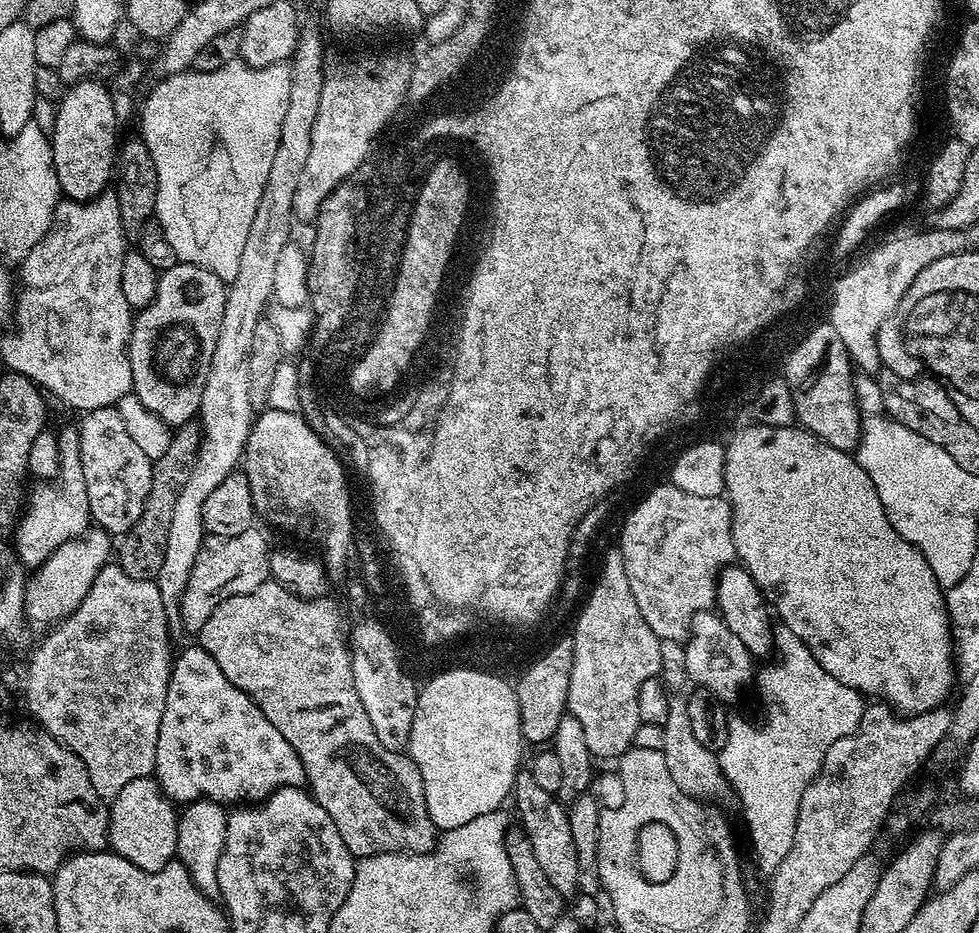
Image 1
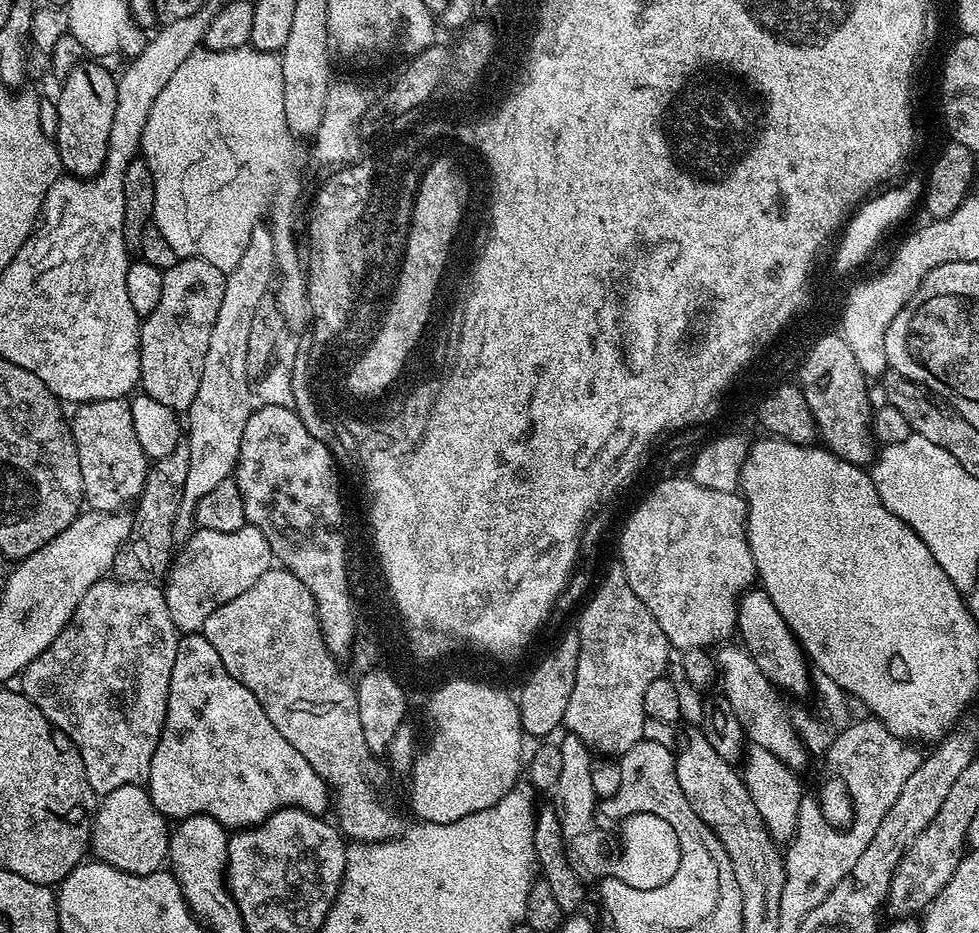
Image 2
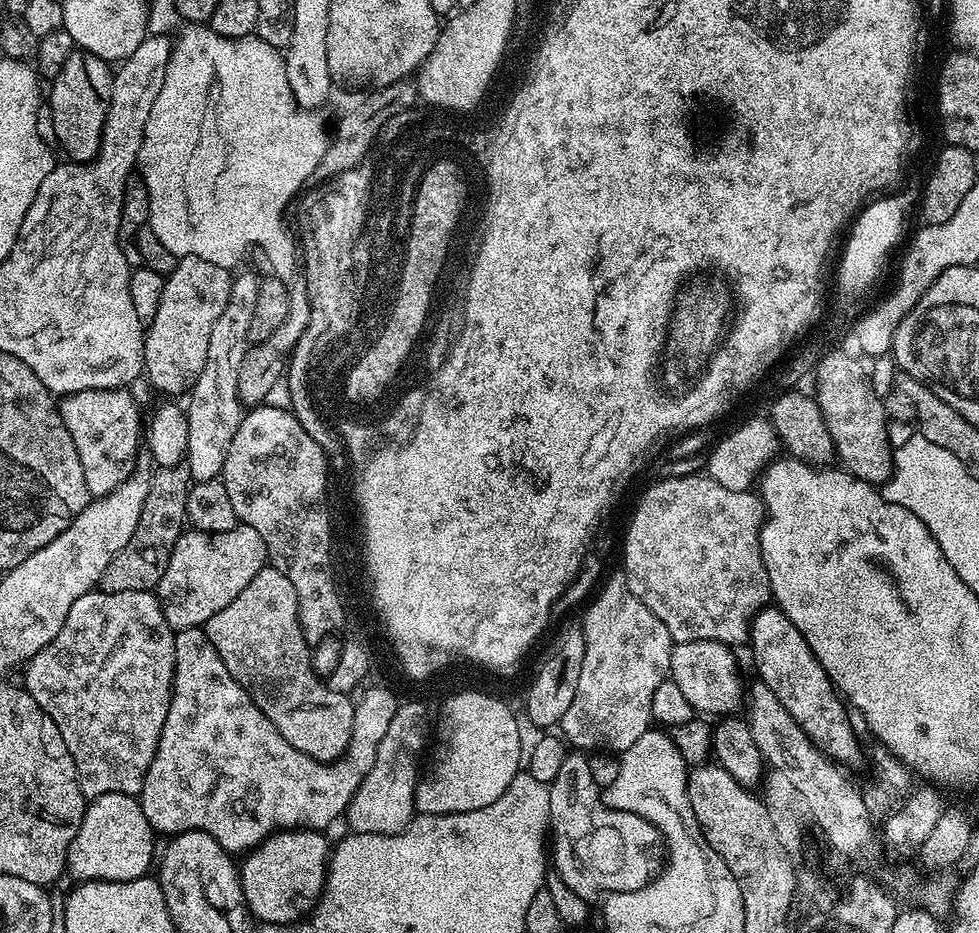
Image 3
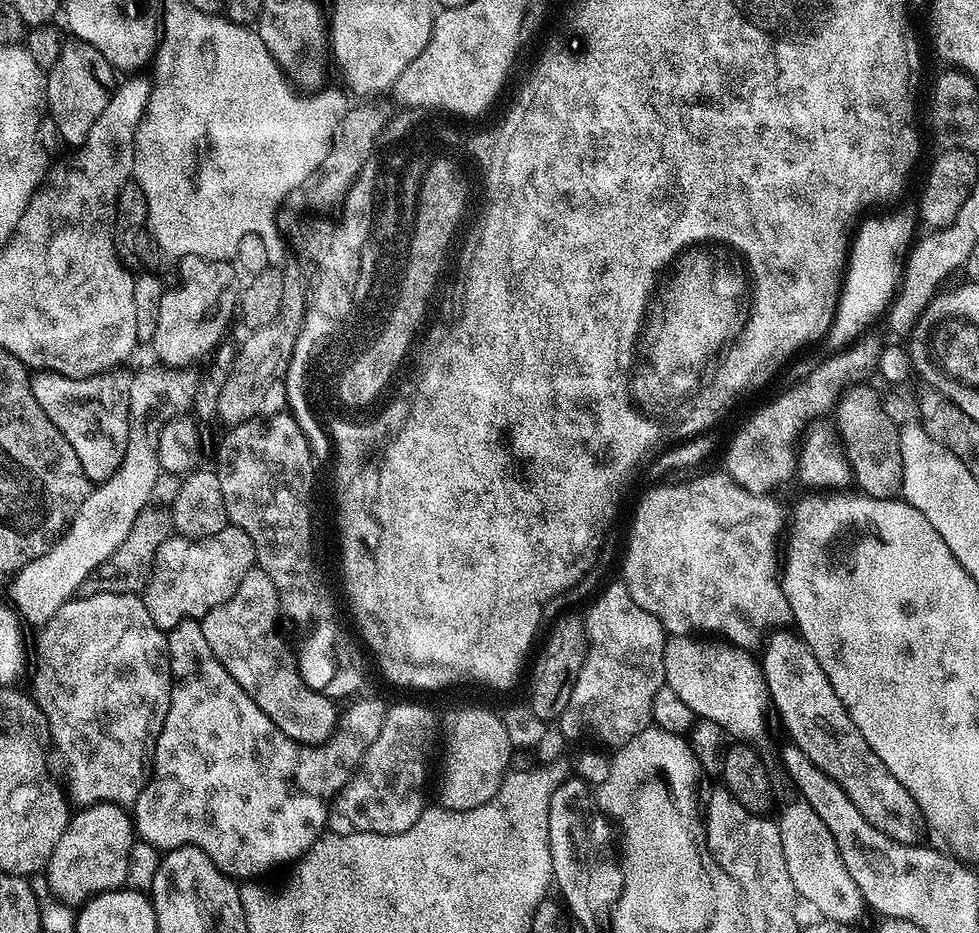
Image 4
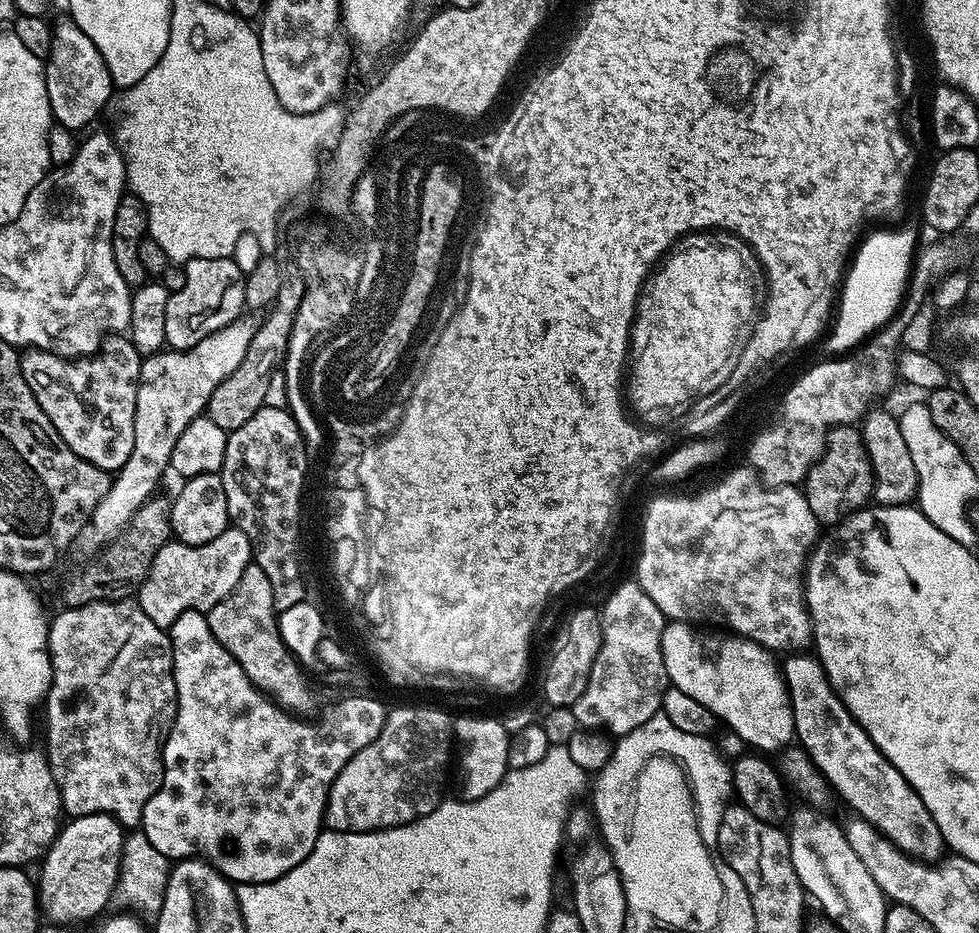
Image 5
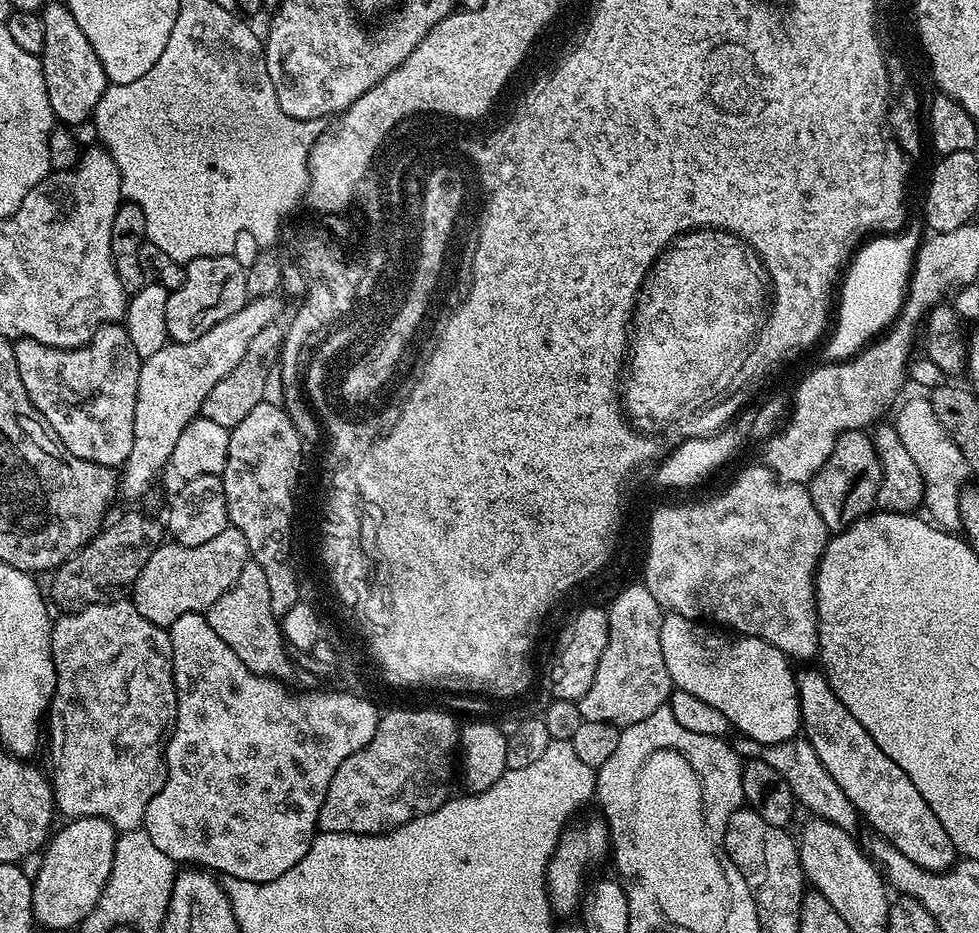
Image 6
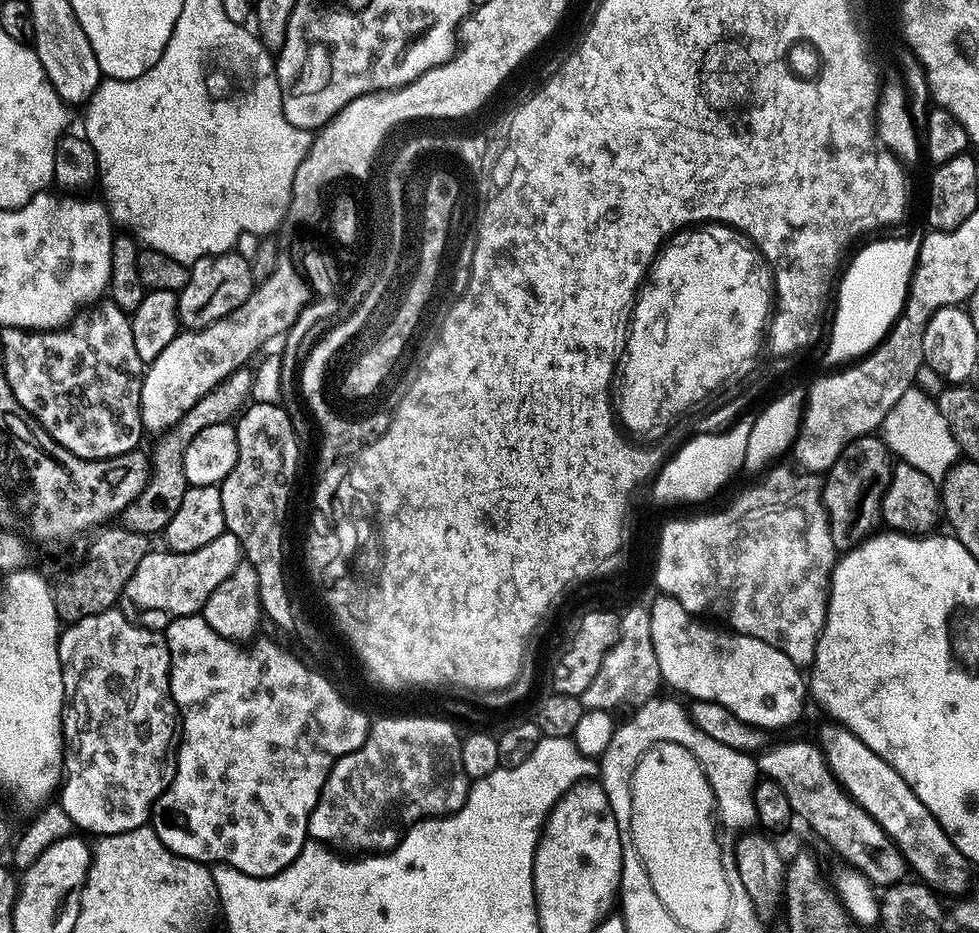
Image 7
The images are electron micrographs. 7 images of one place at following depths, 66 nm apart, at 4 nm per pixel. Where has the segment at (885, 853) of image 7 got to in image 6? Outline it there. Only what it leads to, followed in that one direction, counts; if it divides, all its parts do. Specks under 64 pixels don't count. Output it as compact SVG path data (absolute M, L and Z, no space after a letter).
M797 736L782 743L765 746L764 744L747 737L737 737L738 740L731 741L730 747L736 755L743 760L760 759L774 770L778 770L783 780L791 788L792 796L804 809L810 811L813 817L834 823L841 829L850 832L858 821L858 813L853 804L846 798L845 792L841 790L836 782L830 778L830 774L821 765L821 760L814 753L813 747L808 740Z

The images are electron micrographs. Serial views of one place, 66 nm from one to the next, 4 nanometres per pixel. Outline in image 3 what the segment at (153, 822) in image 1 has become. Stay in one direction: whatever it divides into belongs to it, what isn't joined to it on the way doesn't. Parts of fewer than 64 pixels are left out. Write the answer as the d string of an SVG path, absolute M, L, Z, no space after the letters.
M111 792L110 794L102 794L101 796L95 797L85 807L84 817L82 818L82 826L78 830L78 834L74 838L74 842L70 846L70 850L68 851L68 863L66 865L67 875L70 877L73 876L73 881L83 882L86 880L137 880L138 878L142 878L143 876L149 875L150 869L148 867L153 867L154 858L152 862L152 855L157 855L158 848L156 850L156 844L152 841L154 838L154 831L148 819L146 818L146 814L142 812L142 806L140 805L139 799L135 796L127 796L126 794L122 794L121 792Z

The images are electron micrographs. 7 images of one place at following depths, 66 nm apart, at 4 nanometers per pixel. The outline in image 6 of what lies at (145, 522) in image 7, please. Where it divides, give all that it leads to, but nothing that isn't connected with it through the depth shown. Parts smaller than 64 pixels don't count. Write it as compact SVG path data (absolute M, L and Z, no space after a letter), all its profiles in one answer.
M274 322L260 330L250 340L250 345L243 352L238 366L226 378L222 378L222 381L218 382L218 385L207 394L201 408L201 417L231 430L242 422L251 410L254 410L254 406L263 403L266 377L270 368L277 365L279 361L284 336L283 327L278 327L278 324Z

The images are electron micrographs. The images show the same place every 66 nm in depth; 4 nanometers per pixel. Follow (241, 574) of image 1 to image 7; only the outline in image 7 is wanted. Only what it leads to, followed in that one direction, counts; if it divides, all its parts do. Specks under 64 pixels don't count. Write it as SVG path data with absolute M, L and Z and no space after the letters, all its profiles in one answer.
M227 530L214 542L206 542L198 550L189 552L169 552L167 550L149 550L146 558L138 562L138 570L130 574L130 582L120 595L119 611L127 620L140 624L144 628L163 630L168 623L183 616L197 615L203 609L206 598L234 574L242 562L242 553L238 538Z

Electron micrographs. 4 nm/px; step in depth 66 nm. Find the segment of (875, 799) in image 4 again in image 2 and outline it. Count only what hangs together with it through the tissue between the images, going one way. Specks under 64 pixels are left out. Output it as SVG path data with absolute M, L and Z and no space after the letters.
M753 586L740 597L736 605L735 631L740 632L739 643L747 648L750 658L754 658L754 666L758 666L762 674L766 674L768 681L777 690L784 694L789 692L792 696L804 696L810 692L810 664L804 655L804 649L793 636L786 618L778 614L778 606L770 602L763 588Z

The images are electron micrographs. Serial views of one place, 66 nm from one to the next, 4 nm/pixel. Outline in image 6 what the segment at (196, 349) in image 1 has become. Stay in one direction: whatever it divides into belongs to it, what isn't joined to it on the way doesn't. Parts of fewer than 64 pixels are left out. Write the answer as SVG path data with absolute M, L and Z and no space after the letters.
M232 254L203 256L187 261L182 286L170 292L166 302L166 330L169 341L177 344L194 342L194 338L202 338L202 334L218 326L218 322L230 319L248 303L250 297L246 290L246 268L234 257Z

